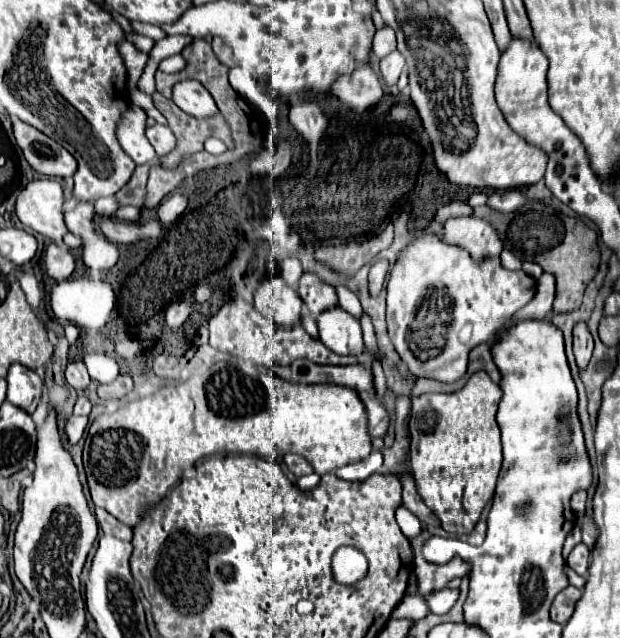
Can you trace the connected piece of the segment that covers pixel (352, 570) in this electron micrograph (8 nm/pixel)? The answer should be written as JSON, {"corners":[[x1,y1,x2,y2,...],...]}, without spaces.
{"corners":[[342,547,336,551,332,559,334,579,345,585,355,584,358,579,364,578,366,573,366,557,354,547]]}

